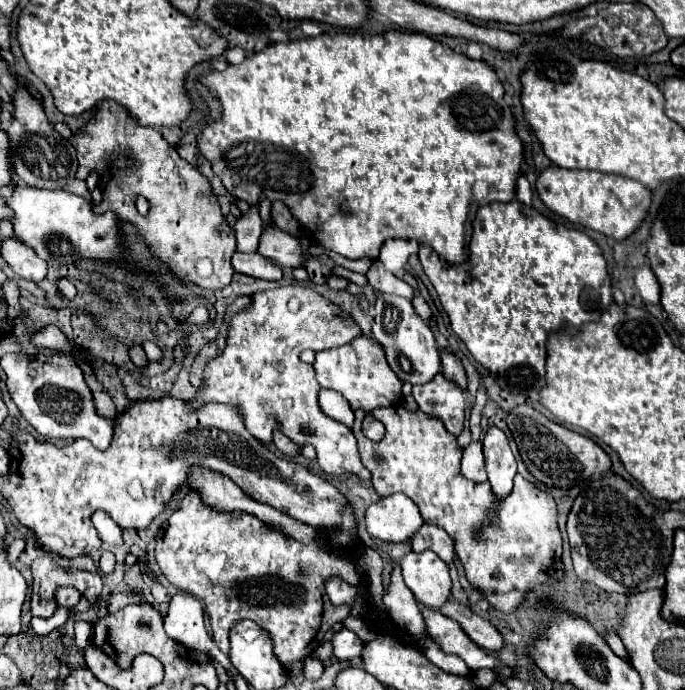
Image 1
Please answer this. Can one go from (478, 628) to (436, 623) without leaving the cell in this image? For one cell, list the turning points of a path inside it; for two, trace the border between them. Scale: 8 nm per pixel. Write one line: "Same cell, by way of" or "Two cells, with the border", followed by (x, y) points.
Two cells, with the border (439, 610), (445, 617), (457, 621), (473, 643), (489, 652)

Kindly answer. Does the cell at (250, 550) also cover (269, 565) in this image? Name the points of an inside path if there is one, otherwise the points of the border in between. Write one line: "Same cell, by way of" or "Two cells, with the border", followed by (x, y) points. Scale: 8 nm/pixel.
Same cell, by way of (252, 562)

